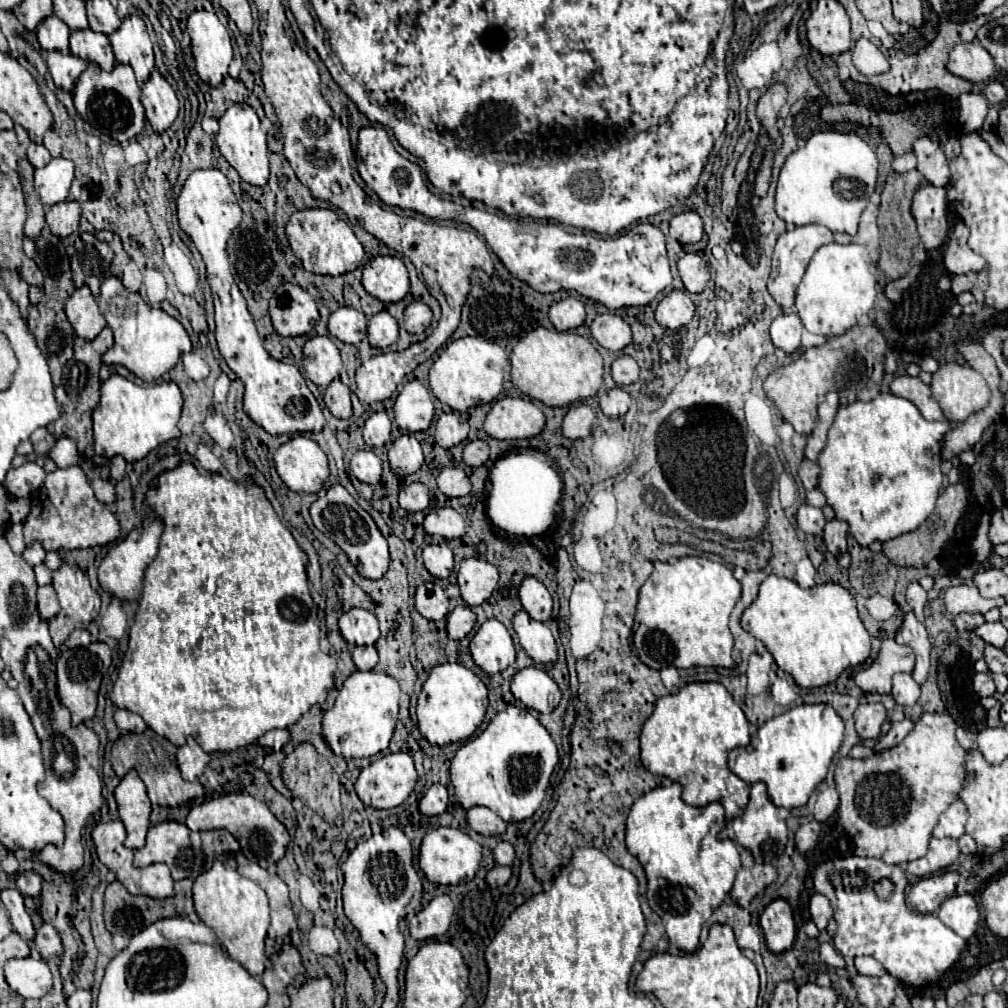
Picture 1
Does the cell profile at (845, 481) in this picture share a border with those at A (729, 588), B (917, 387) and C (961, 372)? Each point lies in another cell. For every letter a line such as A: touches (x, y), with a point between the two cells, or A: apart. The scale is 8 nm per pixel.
A: apart
B: touches (915, 406)
C: touches (948, 420)

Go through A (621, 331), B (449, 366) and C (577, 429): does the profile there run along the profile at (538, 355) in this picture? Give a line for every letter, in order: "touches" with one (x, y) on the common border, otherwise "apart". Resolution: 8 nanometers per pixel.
A: touches (594, 343)
B: touches (508, 361)
C: touches (576, 403)

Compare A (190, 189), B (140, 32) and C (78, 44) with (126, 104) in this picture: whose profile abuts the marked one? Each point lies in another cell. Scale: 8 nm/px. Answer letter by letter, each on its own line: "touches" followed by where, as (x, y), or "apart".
A: apart
B: touches (132, 70)
C: touches (102, 68)

